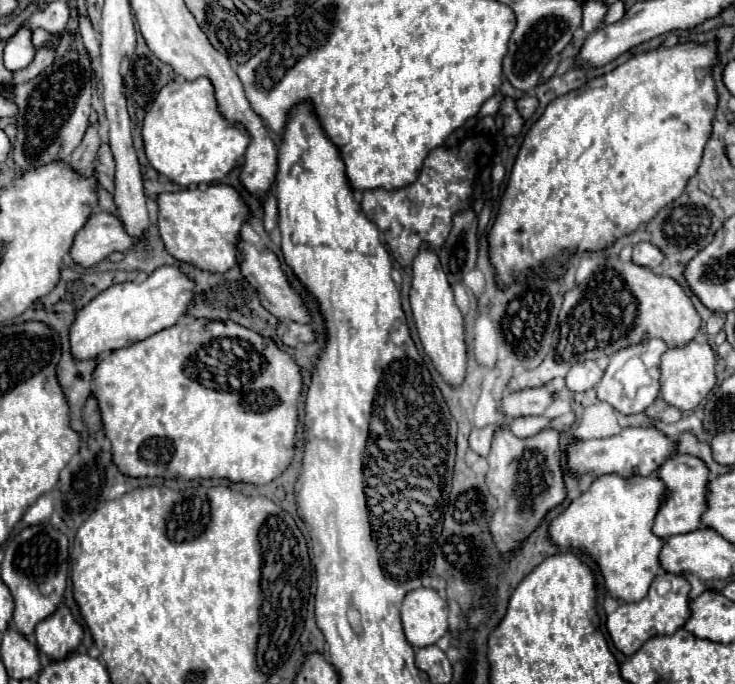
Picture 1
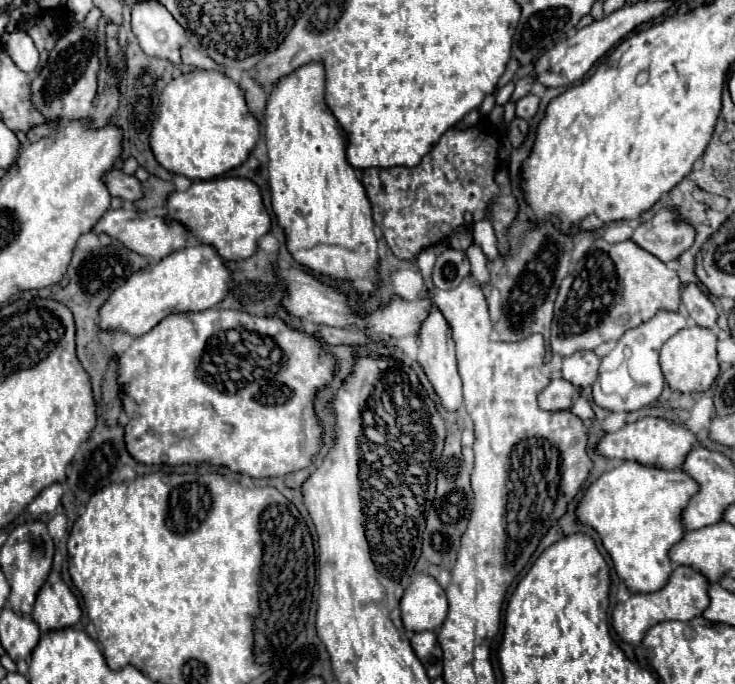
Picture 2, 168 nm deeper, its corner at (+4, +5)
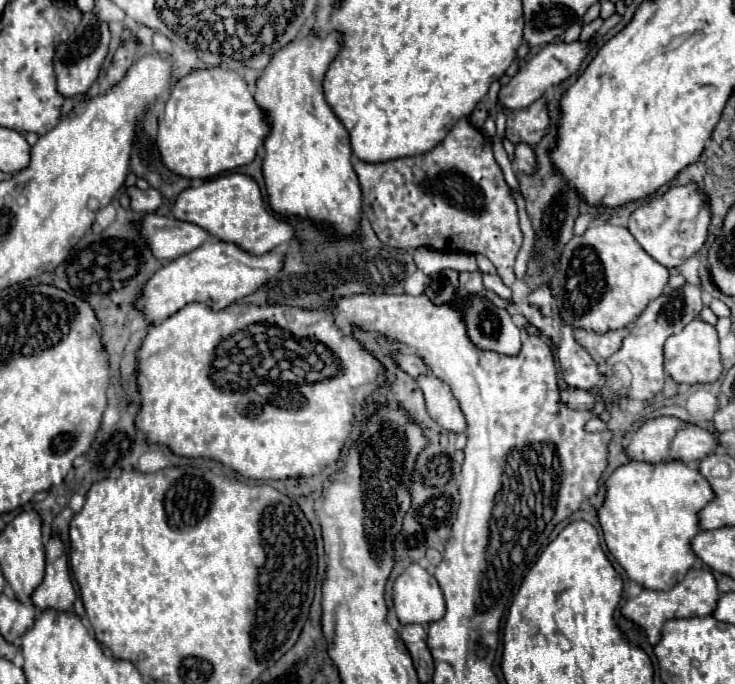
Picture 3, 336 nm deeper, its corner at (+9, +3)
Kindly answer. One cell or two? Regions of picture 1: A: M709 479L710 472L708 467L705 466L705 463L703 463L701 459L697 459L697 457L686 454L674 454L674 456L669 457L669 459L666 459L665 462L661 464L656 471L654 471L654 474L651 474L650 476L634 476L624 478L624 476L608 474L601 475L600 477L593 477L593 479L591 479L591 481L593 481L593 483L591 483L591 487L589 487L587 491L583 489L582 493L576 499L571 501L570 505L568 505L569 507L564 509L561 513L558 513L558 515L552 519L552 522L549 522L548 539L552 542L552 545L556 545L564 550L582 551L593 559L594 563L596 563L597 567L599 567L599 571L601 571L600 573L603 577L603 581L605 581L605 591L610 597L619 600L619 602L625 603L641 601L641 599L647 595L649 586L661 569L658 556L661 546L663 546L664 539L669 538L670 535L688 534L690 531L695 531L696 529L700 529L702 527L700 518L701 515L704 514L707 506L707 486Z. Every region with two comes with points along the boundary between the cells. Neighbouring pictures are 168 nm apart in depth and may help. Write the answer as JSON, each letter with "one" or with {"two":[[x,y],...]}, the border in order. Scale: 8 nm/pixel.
{"A":{"two":[[654,473],[664,485],[664,495],[654,514],[651,530],[663,540]]}}

